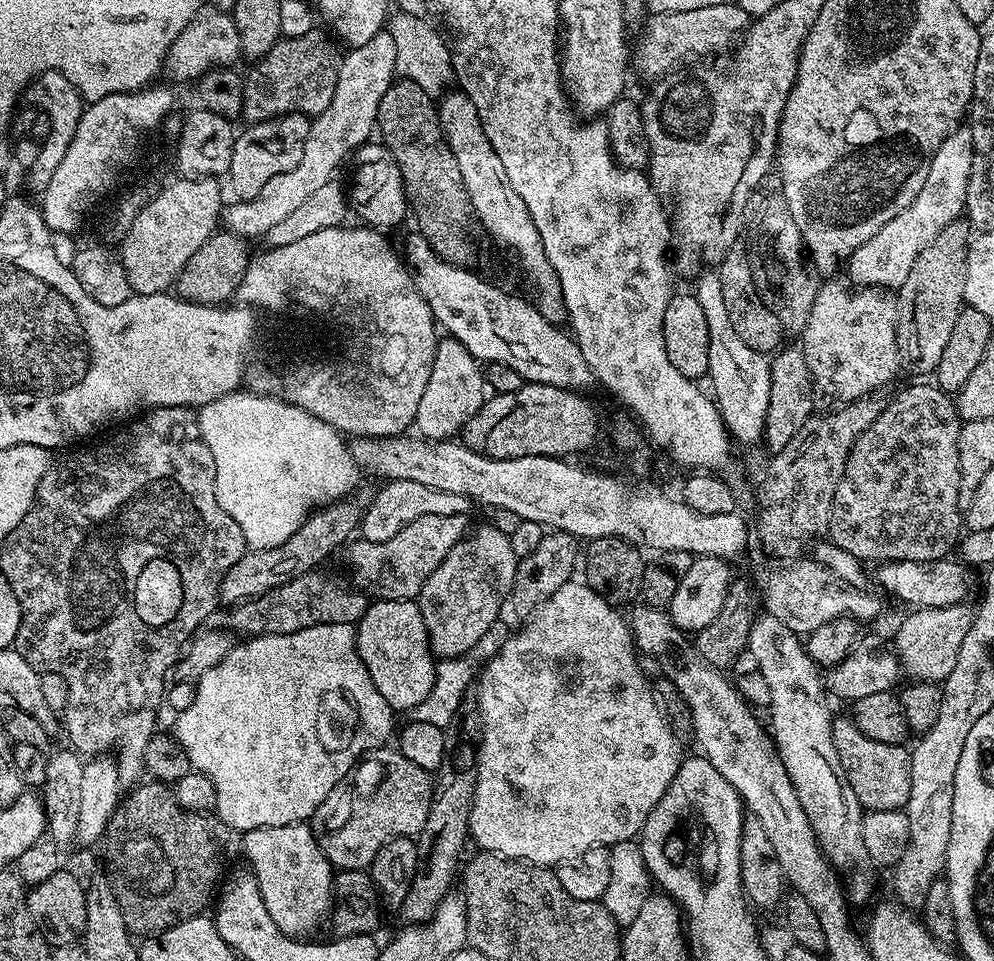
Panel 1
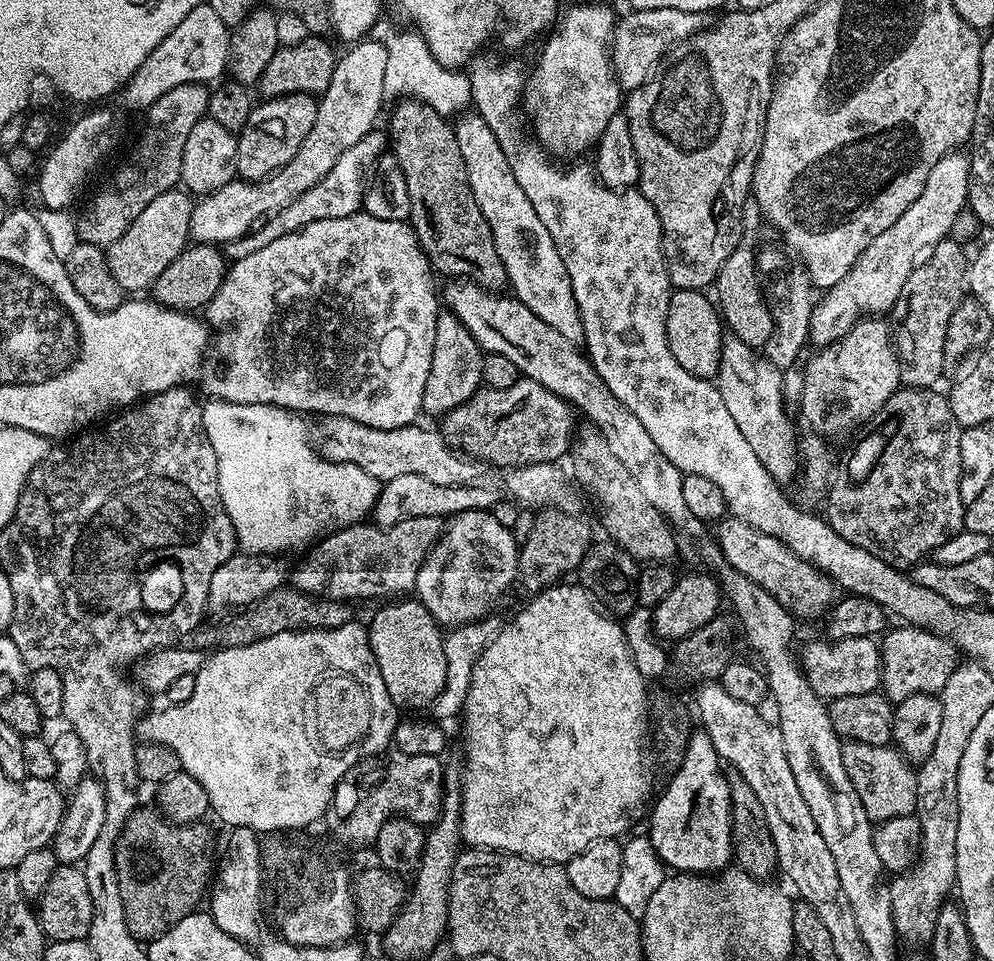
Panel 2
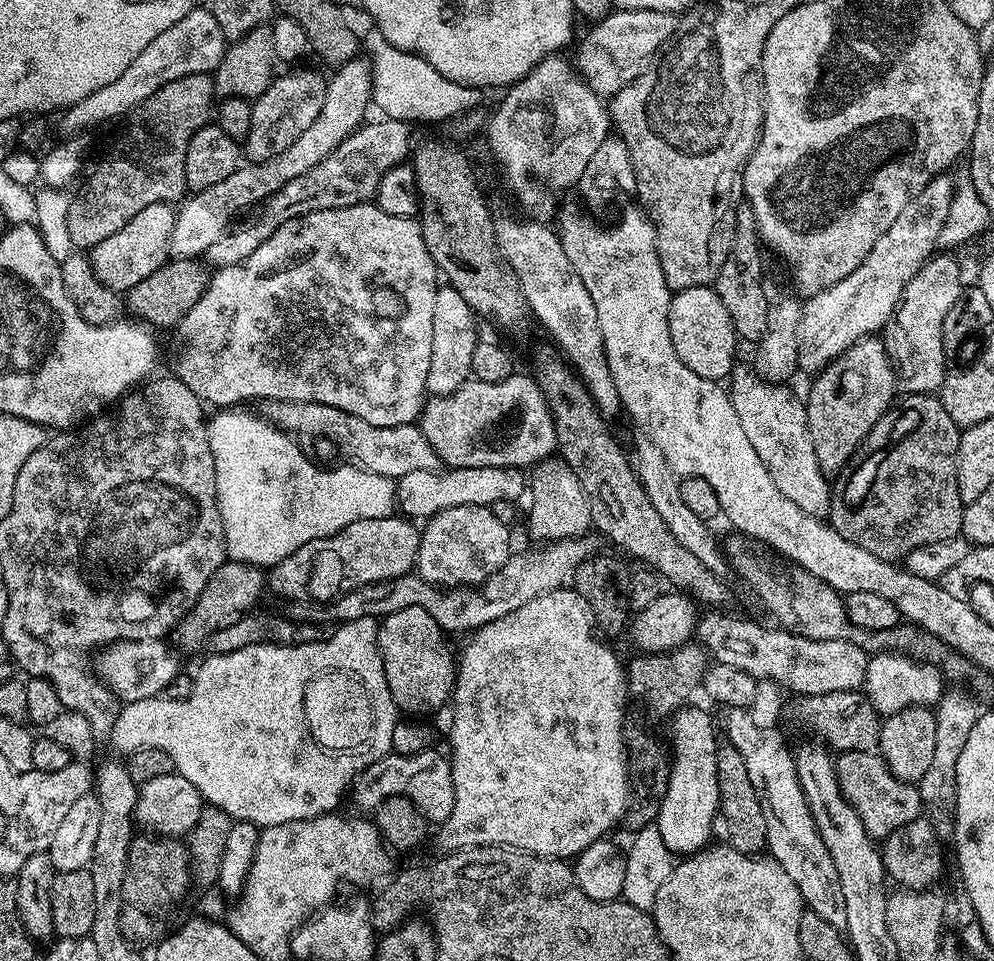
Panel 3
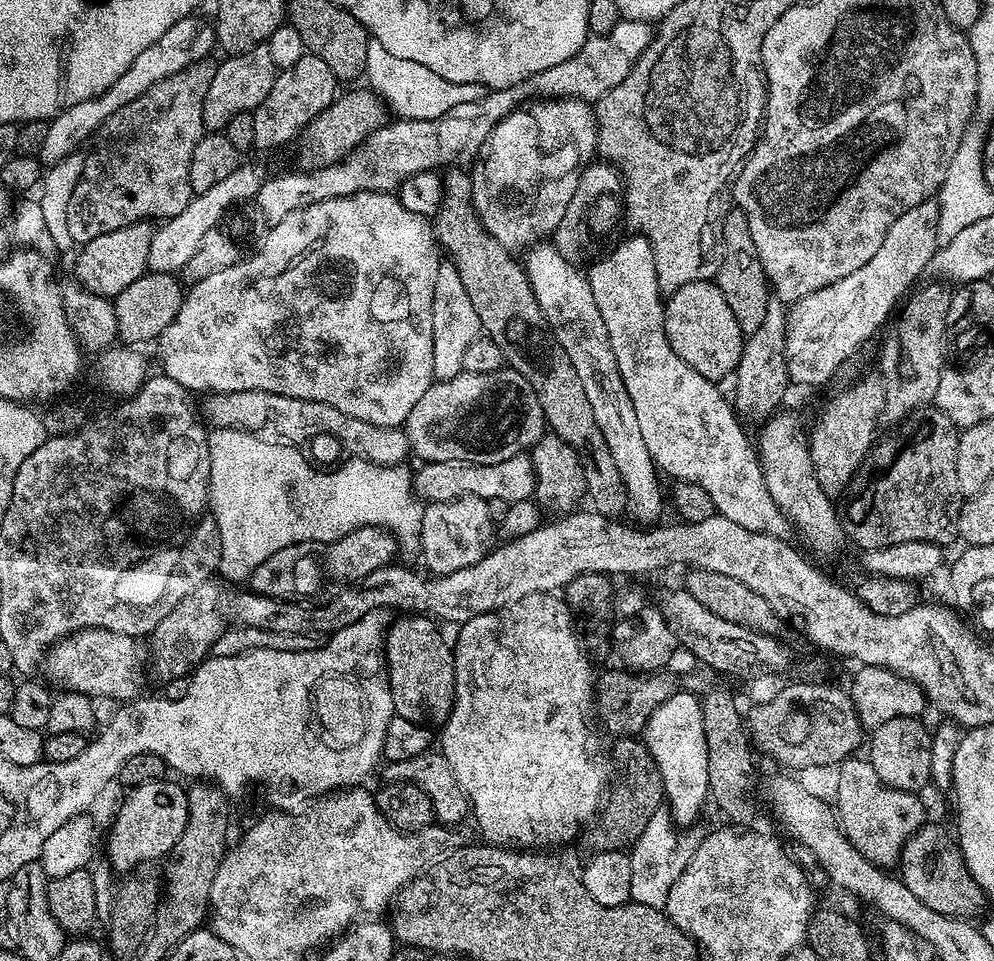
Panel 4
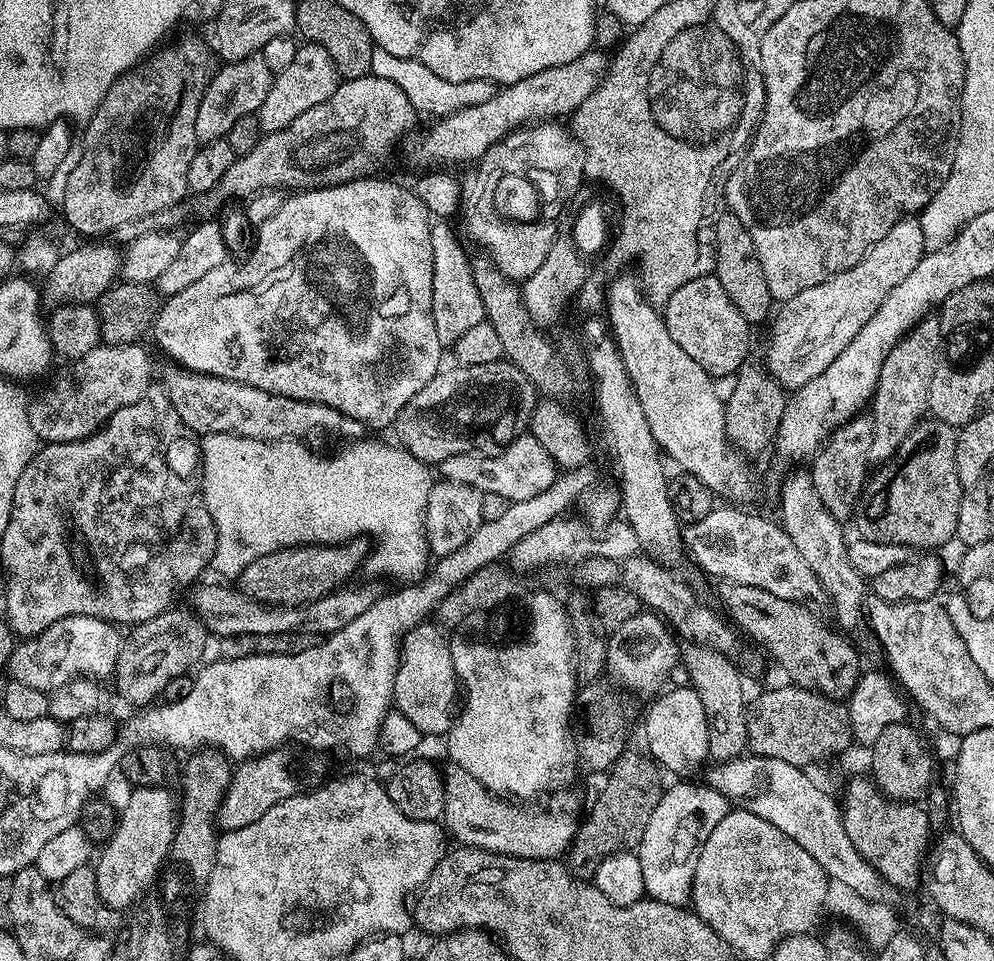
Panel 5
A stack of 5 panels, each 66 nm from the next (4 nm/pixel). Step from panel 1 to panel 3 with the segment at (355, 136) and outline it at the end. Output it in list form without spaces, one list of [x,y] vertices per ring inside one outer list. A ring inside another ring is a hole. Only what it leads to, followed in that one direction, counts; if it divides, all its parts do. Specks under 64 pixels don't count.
[[[357,56],[348,63],[339,65],[336,74],[327,81],[325,101],[322,111],[309,127],[282,153],[261,164],[249,163],[234,170],[223,182],[210,186],[210,190],[189,195],[179,205],[174,224],[174,234],[170,238],[169,253],[176,258],[200,258],[207,253],[211,243],[229,231],[232,219],[247,208],[263,205],[269,196],[275,194],[286,182],[314,170],[318,162],[329,156],[346,137],[355,132],[365,119],[365,112],[371,105],[372,67],[363,57]]]

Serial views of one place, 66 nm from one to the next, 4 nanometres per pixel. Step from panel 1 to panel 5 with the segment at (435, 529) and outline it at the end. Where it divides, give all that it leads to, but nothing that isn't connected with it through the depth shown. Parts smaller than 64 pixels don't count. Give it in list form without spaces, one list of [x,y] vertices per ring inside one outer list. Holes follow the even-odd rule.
[[[364,538],[349,540],[347,544],[296,544],[293,548],[274,550],[270,554],[262,554],[262,558],[254,558],[254,562],[250,562],[250,566],[246,566],[246,570],[240,572],[238,587],[241,592],[263,604],[298,606],[314,602],[328,592],[335,592],[337,588],[347,585],[353,579],[351,576],[359,568],[365,567],[369,555],[370,544]]]

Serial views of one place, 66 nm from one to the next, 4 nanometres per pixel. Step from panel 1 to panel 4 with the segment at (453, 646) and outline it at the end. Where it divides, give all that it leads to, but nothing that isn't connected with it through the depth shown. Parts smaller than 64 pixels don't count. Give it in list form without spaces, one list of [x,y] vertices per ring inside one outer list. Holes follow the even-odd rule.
[[[459,496],[446,502],[428,504],[422,514],[419,559],[424,559],[423,567],[434,576],[454,574],[474,566],[493,547],[492,528],[494,532],[488,502],[477,496]]]

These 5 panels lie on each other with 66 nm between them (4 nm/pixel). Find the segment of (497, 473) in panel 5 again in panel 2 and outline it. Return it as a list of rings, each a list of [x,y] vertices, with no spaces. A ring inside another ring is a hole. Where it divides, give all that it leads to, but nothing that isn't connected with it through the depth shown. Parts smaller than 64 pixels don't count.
[[[402,474],[398,478],[390,478],[381,487],[374,509],[374,520],[379,527],[389,528],[406,518],[422,518],[423,516],[451,518],[466,510],[491,509],[497,499],[498,493],[492,488],[487,488],[484,482],[447,488],[438,486],[438,482],[429,482],[427,478],[421,478],[419,474]]]

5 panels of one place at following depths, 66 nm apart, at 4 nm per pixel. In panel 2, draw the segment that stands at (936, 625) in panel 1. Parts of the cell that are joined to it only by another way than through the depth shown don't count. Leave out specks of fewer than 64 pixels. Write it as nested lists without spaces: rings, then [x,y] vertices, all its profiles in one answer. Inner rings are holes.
[[[899,627],[893,632],[885,631],[879,641],[882,662],[880,688],[883,695],[893,702],[910,698],[910,694],[919,692],[931,696],[937,695],[946,686],[950,674],[954,674],[958,663],[958,649],[945,636],[934,634],[926,628]]]

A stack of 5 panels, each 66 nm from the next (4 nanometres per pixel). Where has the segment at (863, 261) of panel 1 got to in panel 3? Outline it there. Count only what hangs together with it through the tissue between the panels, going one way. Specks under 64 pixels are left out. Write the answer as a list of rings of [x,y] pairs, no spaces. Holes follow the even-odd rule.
[[[951,175],[935,176],[894,218],[890,230],[874,242],[874,250],[865,258],[864,264],[854,270],[842,282],[807,297],[803,301],[800,323],[800,345],[796,363],[809,374],[825,368],[834,358],[842,355],[866,336],[876,336],[896,311],[902,290],[910,278],[924,265],[924,261],[937,251],[938,234],[950,214],[950,202],[954,191]]]

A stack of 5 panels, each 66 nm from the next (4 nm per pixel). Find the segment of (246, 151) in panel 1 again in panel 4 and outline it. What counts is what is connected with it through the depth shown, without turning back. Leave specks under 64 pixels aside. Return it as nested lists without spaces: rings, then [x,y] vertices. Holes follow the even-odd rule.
[[[306,54],[294,66],[277,71],[270,94],[252,112],[254,118],[254,145],[259,148],[280,148],[299,137],[308,124],[322,110],[332,105],[338,95],[336,75],[322,62],[322,58]]]

